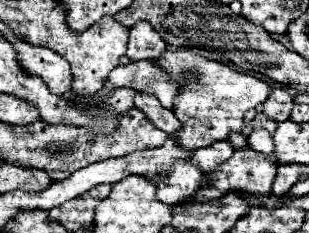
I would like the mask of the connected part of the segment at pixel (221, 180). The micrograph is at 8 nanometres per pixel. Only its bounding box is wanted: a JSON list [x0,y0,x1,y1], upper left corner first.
[196,148,276,202]

